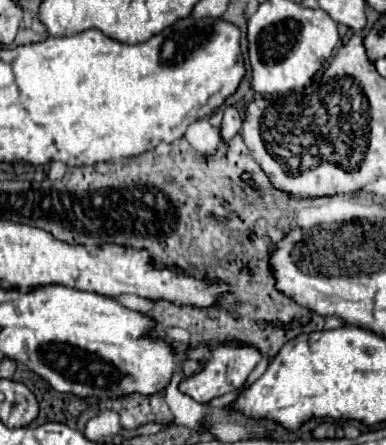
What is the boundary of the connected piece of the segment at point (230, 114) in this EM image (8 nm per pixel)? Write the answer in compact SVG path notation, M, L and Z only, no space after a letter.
M227 106L223 110L223 122L221 122L221 138L223 140L231 140L235 134L241 132L241 116L239 116L239 110L235 106Z

